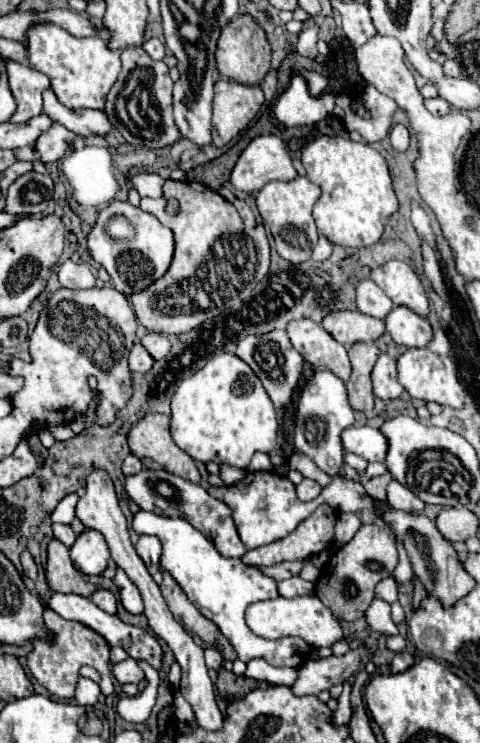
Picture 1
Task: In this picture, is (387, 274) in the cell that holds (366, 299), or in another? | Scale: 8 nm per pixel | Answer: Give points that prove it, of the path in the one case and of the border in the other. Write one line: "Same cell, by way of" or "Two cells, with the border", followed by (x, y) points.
Two cells, with the border (369, 278), (385, 292), (394, 305)

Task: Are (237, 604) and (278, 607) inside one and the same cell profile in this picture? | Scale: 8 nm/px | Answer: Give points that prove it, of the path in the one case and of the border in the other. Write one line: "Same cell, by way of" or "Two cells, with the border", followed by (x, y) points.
Two cells, with the border (279, 596), (278, 598), (255, 602), (247, 608), (245, 616), (246, 623), (247, 626), (249, 626), (249, 628), (255, 633)

